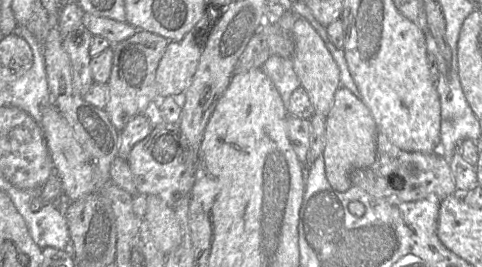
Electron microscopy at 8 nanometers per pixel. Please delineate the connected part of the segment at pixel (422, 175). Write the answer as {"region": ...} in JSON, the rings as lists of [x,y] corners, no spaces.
{"region":[[[377,133],[376,138],[376,158],[374,163],[364,169],[357,169],[351,173],[351,184],[360,187],[372,196],[383,198],[394,196],[404,202],[414,202],[435,195],[441,201],[448,196],[458,193],[454,178],[449,166],[449,159],[437,153],[408,152],[395,146],[388,137],[382,133]]]}

